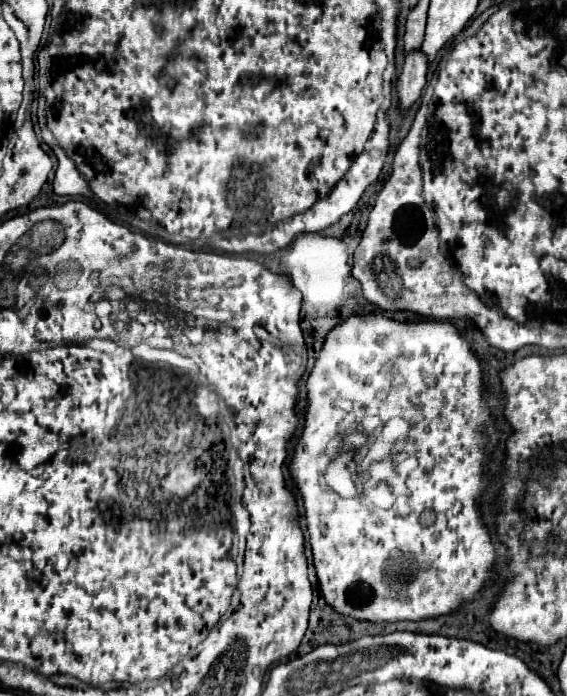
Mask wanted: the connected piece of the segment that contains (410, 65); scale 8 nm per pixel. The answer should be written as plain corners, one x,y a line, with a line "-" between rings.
411,50
405,58
403,72
397,80
403,108
409,108
421,96
421,90
425,86
425,76
427,76
427,54
423,50

